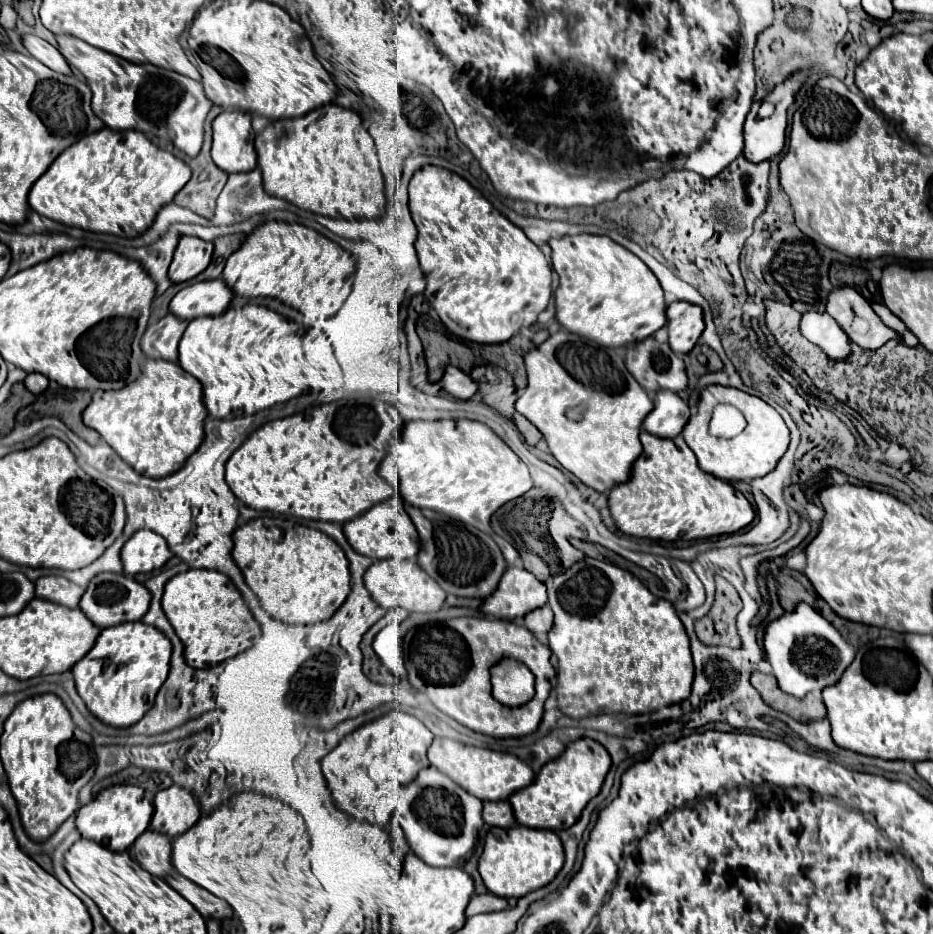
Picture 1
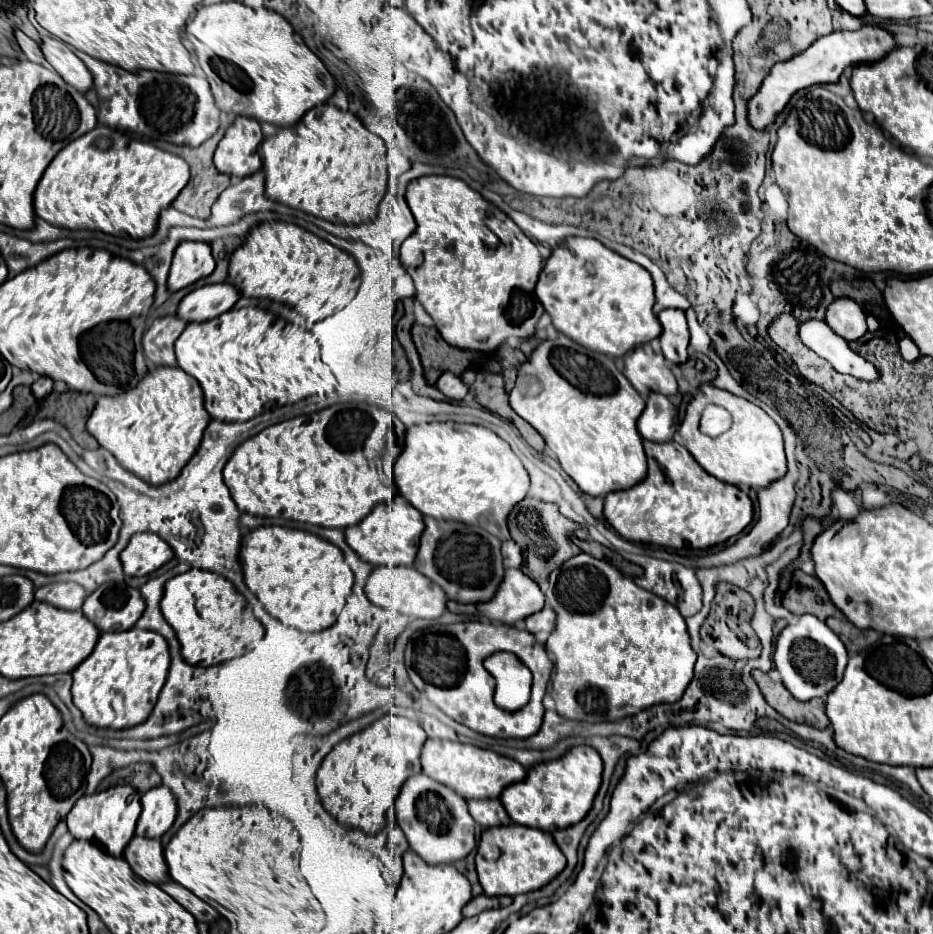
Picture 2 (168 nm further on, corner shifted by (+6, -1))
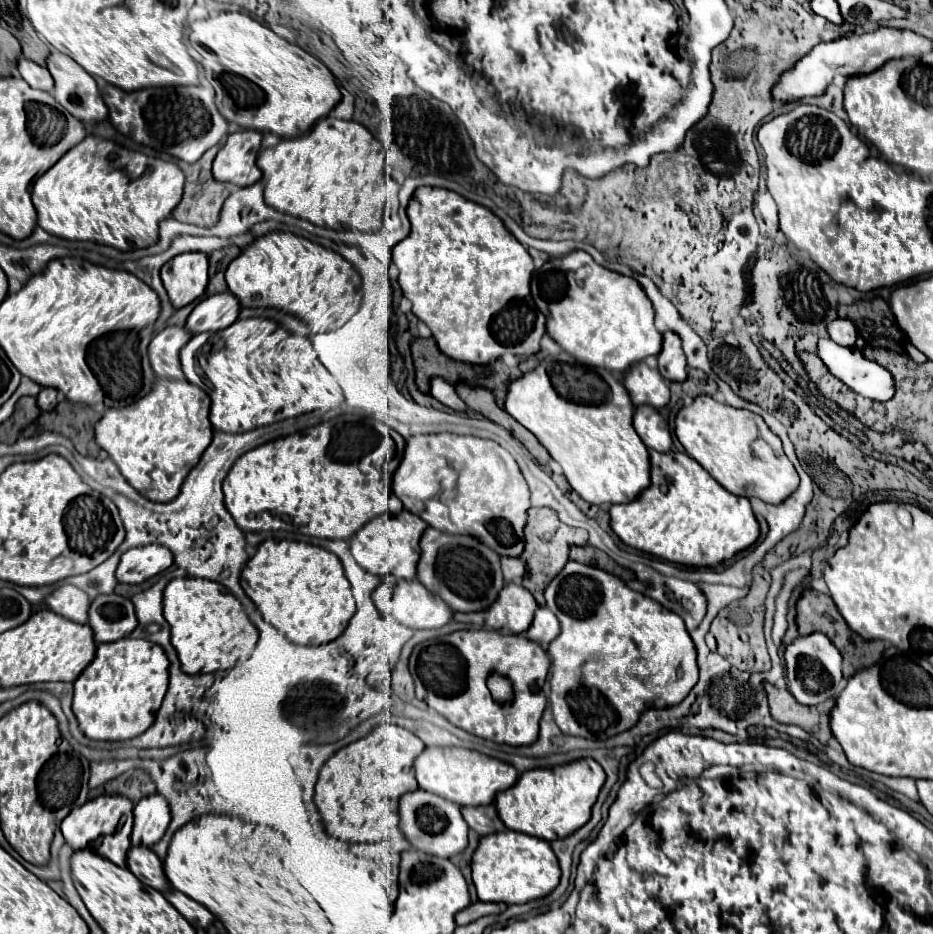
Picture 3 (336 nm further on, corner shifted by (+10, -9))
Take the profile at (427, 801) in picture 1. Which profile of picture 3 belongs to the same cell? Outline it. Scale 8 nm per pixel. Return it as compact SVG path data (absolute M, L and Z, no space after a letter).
M422 788L400 798L400 830L412 848L426 850L426 854L440 858L452 858L468 844L468 826L460 814L460 806Z

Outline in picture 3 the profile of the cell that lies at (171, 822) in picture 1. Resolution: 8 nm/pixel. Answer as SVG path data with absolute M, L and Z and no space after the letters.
M152 794L142 798L134 806L134 828L130 842L132 846L152 848L166 832L170 824L170 808L166 798L160 794Z

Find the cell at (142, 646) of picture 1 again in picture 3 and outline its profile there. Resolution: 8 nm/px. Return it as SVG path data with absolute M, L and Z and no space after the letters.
M134 638L98 644L92 664L74 682L72 712L92 740L130 740L152 726L166 690L168 658L160 646Z

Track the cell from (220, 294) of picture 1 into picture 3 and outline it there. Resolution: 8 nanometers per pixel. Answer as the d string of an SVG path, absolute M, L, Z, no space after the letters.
M224 292L206 296L190 312L186 320L186 330L190 330L192 334L224 330L226 326L230 326L230 322L238 318L238 312L240 312L240 302L238 298L234 298L234 294Z

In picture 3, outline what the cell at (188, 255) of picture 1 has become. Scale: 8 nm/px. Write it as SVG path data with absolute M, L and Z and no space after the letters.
M204 252L178 254L164 264L162 282L174 308L194 302L208 284L208 256Z

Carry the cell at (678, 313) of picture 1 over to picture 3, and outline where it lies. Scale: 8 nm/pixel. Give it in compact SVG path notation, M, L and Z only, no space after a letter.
M664 332L664 342L662 342L662 352L658 354L658 370L664 378L682 382L686 380L686 356L682 352L682 340L678 334Z

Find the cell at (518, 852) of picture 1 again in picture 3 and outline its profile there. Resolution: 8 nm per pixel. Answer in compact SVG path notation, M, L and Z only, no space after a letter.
M504 830L480 838L472 856L472 880L474 886L478 886L478 898L482 902L524 904L550 894L550 890L554 890L554 886L560 882L560 870L558 860L554 858L554 852L546 840Z

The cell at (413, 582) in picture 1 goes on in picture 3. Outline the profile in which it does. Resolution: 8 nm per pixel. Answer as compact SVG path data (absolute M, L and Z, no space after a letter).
M398 580L392 592L392 602L394 620L412 630L440 628L452 620L450 606L436 594L430 594L418 580Z

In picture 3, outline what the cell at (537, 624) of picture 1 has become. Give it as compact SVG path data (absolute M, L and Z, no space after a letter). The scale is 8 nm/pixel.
M538 607L530 628L526 630L526 636L546 646L552 638L556 638L556 622L558 618L552 614L552 611L546 607Z

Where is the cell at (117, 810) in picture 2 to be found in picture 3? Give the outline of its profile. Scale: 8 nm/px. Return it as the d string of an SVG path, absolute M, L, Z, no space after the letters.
M98 796L88 800L86 804L74 808L60 824L60 830L66 842L74 850L92 850L118 866L126 866L126 852L130 848L130 832L132 832L132 802L124 796Z

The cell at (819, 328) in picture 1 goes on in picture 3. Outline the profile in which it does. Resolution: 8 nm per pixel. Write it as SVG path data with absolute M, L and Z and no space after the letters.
M820 338L818 346L816 346L816 354L826 364L830 374L836 376L838 380L842 380L856 394L872 398L872 400L890 400L894 396L892 374L886 368L882 368L880 364L866 360L858 348L844 348L844 346L838 346L836 342L832 342L830 338Z

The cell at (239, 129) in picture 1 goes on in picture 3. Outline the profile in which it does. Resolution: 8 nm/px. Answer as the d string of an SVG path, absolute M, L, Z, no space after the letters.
M238 130L230 134L214 158L214 178L236 186L250 186L258 182L260 168L256 166L256 154L260 150L260 142L262 132L258 130Z

